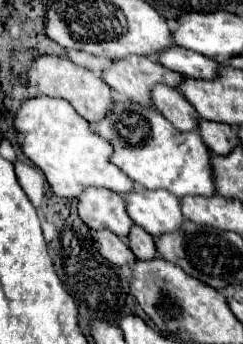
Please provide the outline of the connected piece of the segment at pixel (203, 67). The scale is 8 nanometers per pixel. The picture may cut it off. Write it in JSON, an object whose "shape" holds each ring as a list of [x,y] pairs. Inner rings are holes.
{"shape":[[[175,45],[163,49],[163,53],[155,57],[155,61],[171,71],[181,73],[183,77],[195,77],[195,79],[211,79],[217,75],[217,67],[219,67],[219,63],[203,57],[201,53],[187,51]]]}

